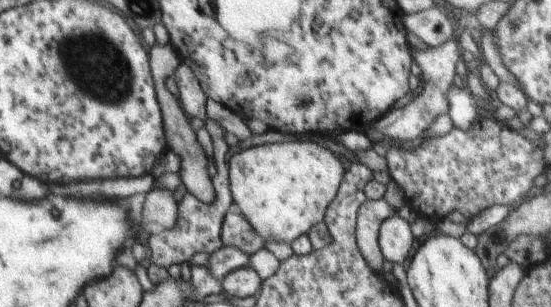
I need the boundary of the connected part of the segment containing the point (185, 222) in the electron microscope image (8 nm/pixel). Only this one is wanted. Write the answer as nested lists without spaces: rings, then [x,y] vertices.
[[[217,162],[217,174],[212,177],[212,184],[215,190],[215,199],[206,204],[193,197],[191,193],[185,193],[181,203],[179,203],[179,213],[177,223],[173,229],[163,230],[157,234],[151,234],[149,239],[149,249],[151,249],[150,263],[171,270],[176,270],[177,266],[189,262],[195,253],[204,251],[205,253],[215,253],[221,249],[222,239],[220,236],[222,221],[225,214],[234,208],[230,181],[228,176],[228,164]]]

